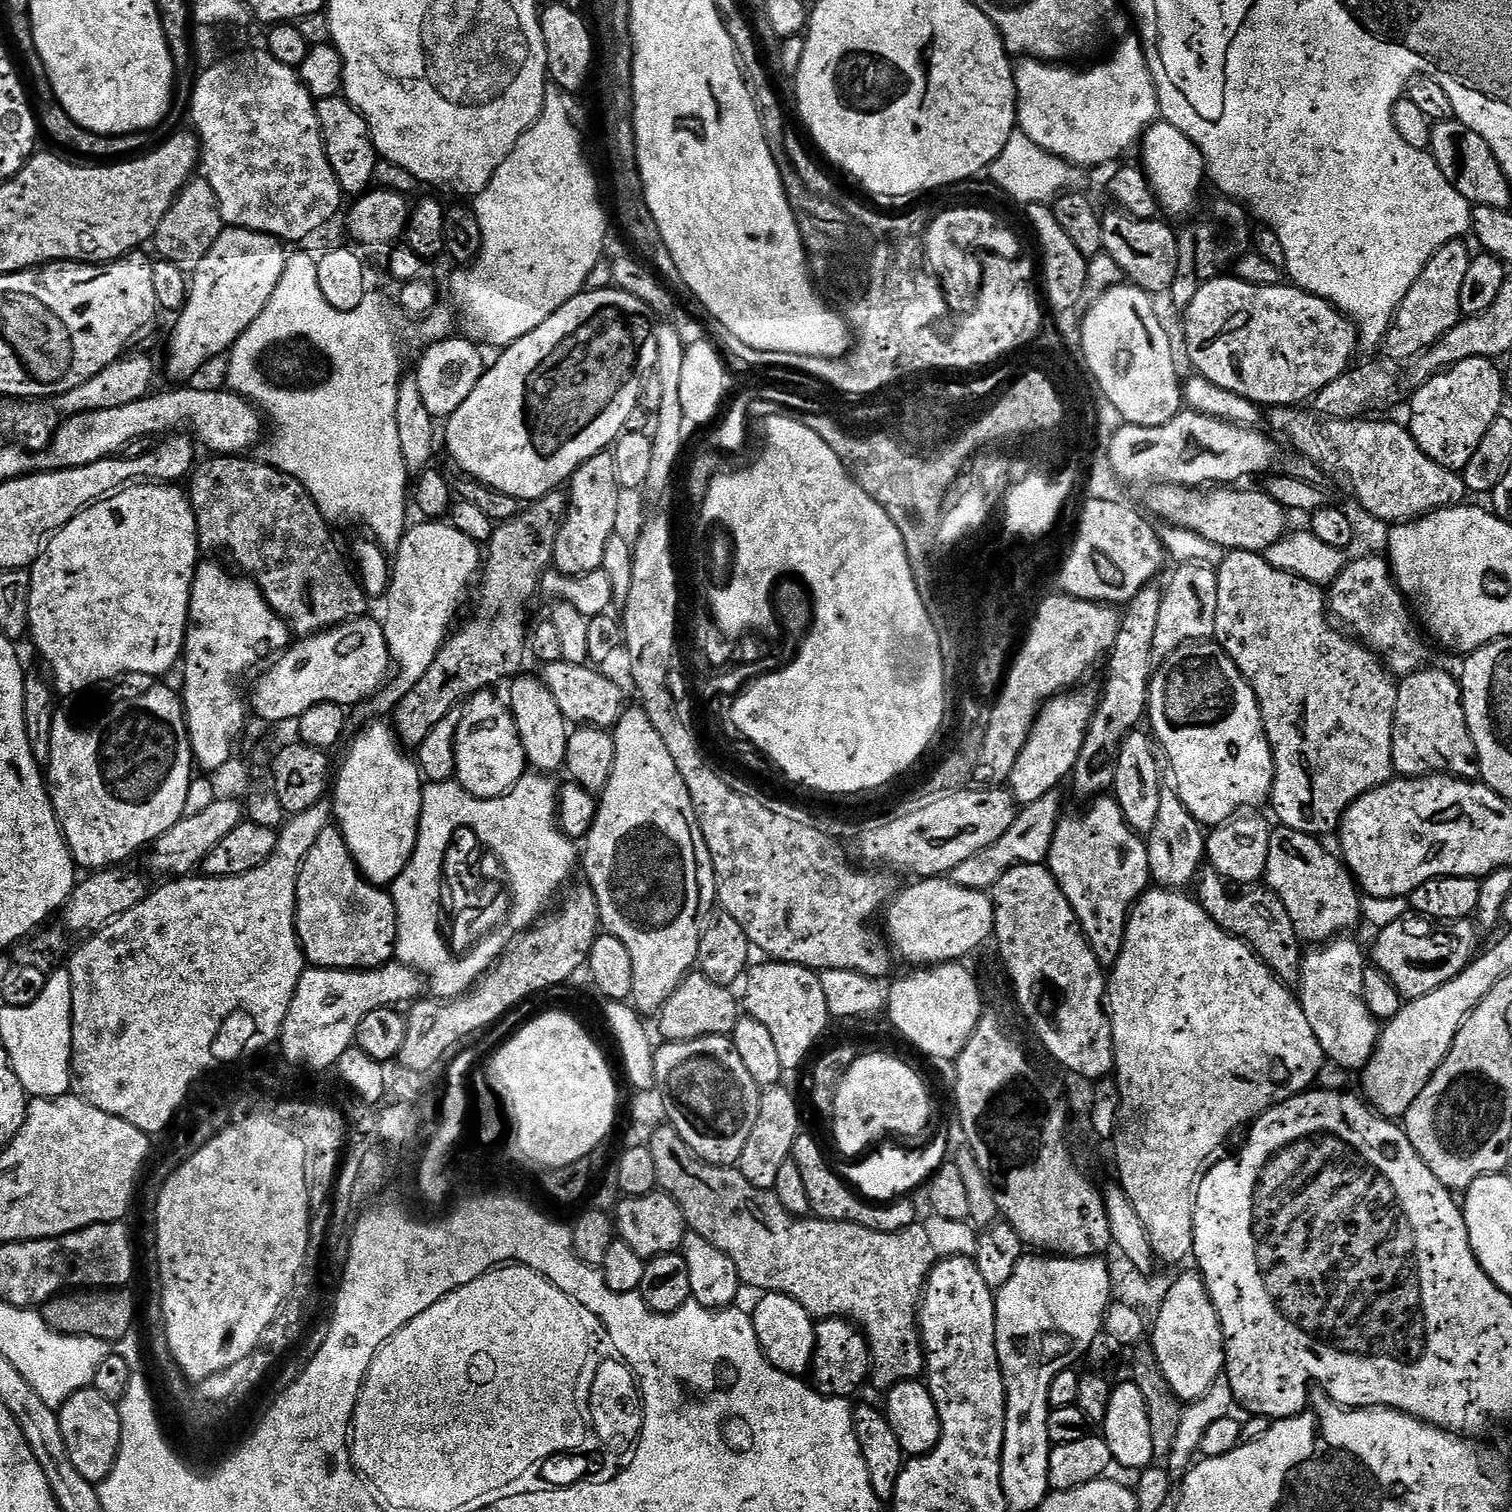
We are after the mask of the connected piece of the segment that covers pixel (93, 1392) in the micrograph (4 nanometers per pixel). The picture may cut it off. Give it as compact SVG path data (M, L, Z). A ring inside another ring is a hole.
M89 1386L78 1390L61 1405L58 1415L62 1438L66 1438L66 1450L70 1454L70 1462L74 1462L74 1470L78 1470L82 1478L99 1485L114 1470L114 1462L120 1449L122 1422L117 1401L106 1398L106 1394Z

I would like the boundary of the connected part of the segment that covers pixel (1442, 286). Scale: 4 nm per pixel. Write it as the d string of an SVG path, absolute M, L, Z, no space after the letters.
M1463 239L1446 242L1446 246L1435 252L1430 262L1426 262L1426 270L1422 270L1418 282L1410 286L1410 294L1402 298L1396 311L1394 326L1385 334L1382 345L1382 352L1389 356L1385 356L1389 361L1411 361L1430 346L1434 346L1434 342L1438 342L1452 327L1460 323L1462 317L1458 297L1466 279L1466 269L1473 258L1473 253L1468 252L1464 243Z

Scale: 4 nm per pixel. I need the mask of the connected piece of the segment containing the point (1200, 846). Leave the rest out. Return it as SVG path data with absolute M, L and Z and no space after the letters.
M1161 783L1158 794L1158 818L1154 830L1146 833L1148 846L1148 874L1159 887L1169 890L1187 889L1187 884L1197 879L1206 860L1205 829L1186 810L1176 792L1175 783Z

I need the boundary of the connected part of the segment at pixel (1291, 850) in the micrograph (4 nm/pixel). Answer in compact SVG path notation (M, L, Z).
M1273 827L1264 871L1267 887L1275 892L1282 906L1286 906L1286 914L1290 914L1298 938L1308 946L1319 946L1341 934L1351 933L1348 931L1362 920L1362 896L1356 881L1347 867L1320 844L1323 843L1317 837L1307 836L1305 832Z

